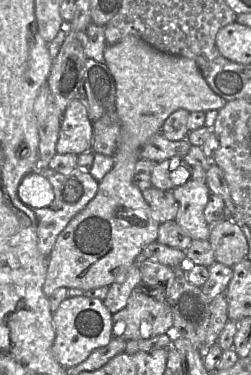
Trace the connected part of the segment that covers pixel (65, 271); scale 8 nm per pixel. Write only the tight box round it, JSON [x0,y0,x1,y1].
[43,35,227,297]

